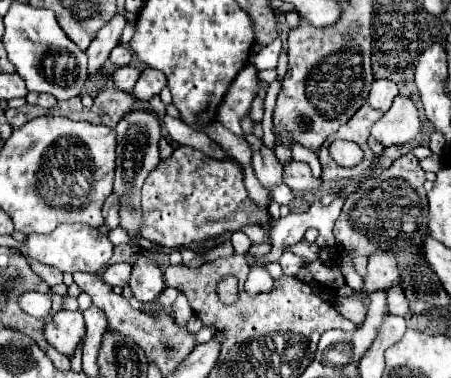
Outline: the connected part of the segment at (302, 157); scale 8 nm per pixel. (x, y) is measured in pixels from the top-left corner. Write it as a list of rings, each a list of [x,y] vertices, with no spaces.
[[[289,140],[289,148],[291,148],[292,158],[295,161],[309,164],[311,170],[313,170],[313,174],[315,174],[315,176],[321,176],[321,164],[317,156],[309,150],[309,148],[301,146],[301,144],[295,142],[295,140]]]

